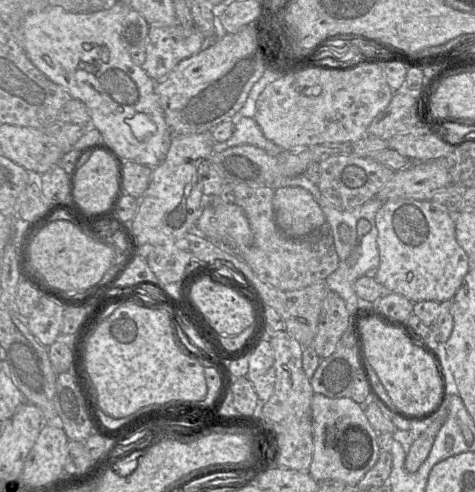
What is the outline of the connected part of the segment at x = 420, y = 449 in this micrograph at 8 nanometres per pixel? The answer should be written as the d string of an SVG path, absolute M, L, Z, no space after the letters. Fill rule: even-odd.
M446 404L433 418L427 429L410 445L406 454L404 466L408 472L415 472L428 457L437 433L447 416Z

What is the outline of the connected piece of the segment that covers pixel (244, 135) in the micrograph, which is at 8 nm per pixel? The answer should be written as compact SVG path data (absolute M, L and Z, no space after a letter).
M242 117L235 125L232 136L224 142L213 141L213 152L219 153L238 145L253 145L265 150L268 154L276 156L283 149L274 142L268 140L253 118Z

